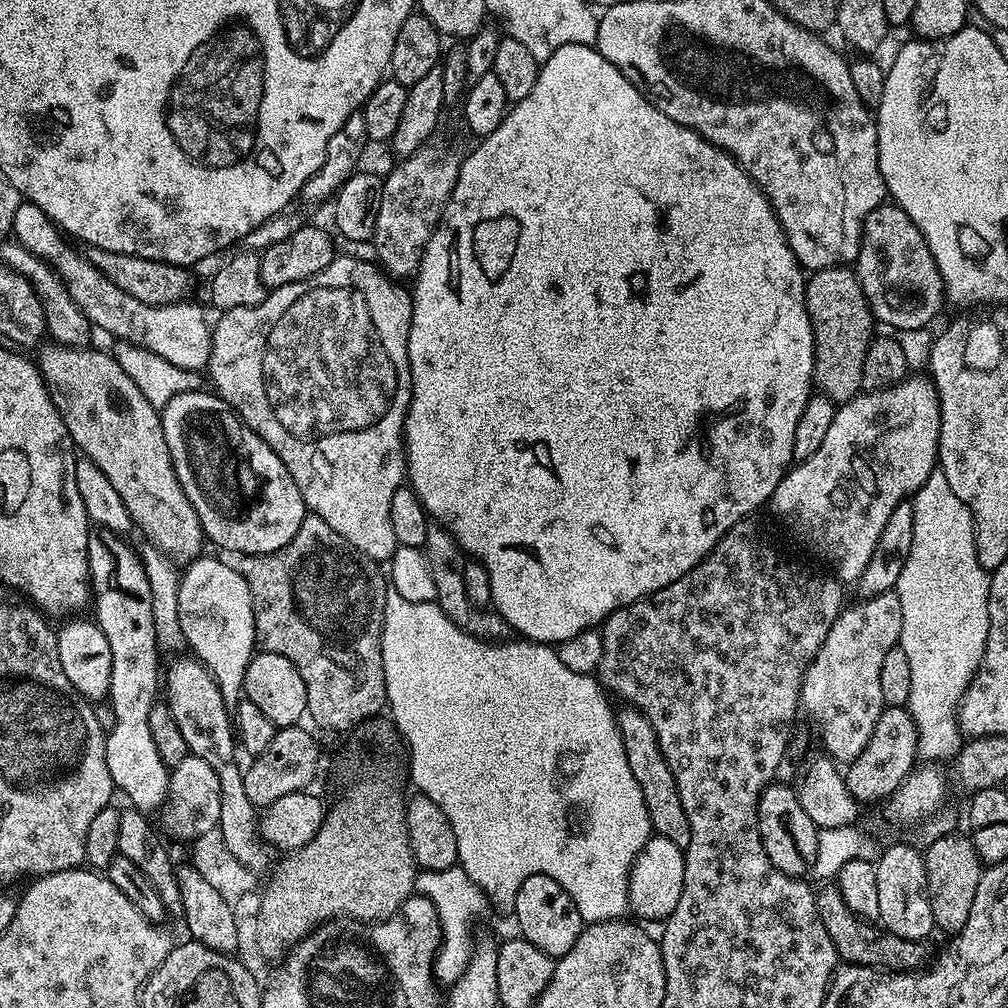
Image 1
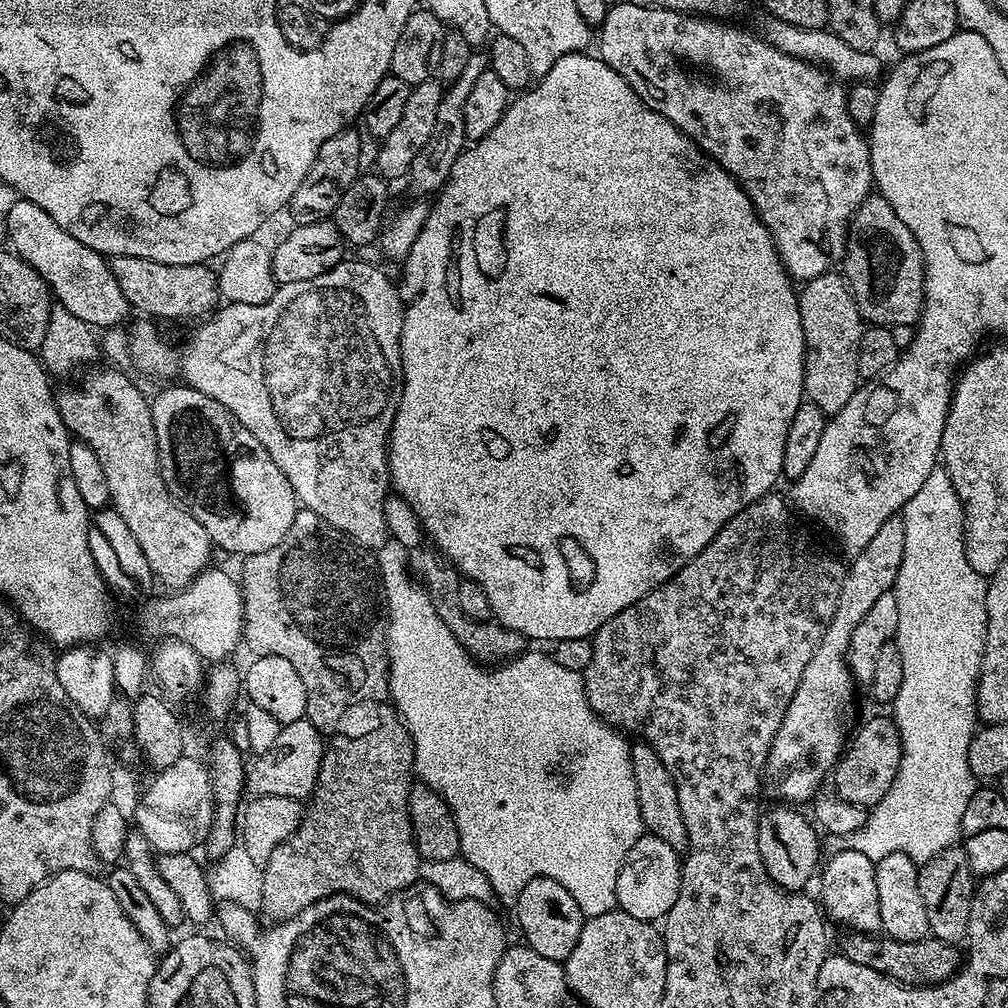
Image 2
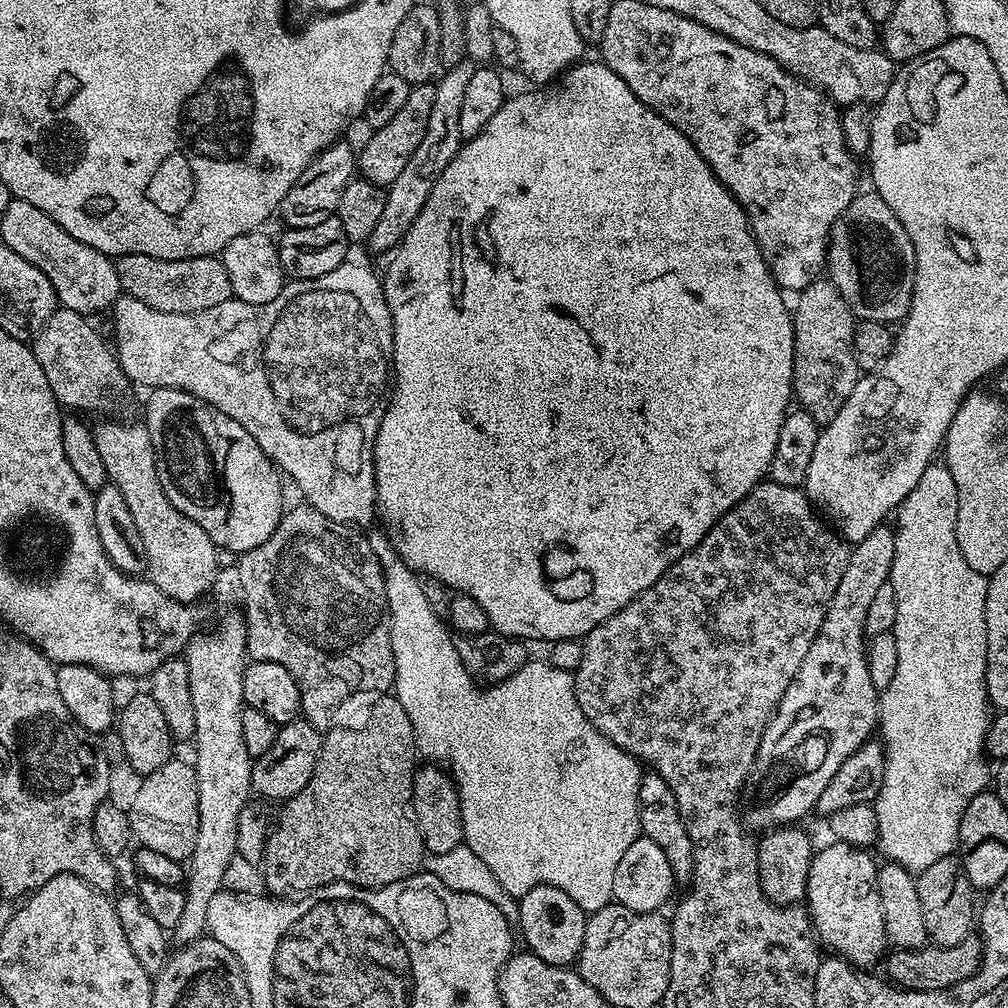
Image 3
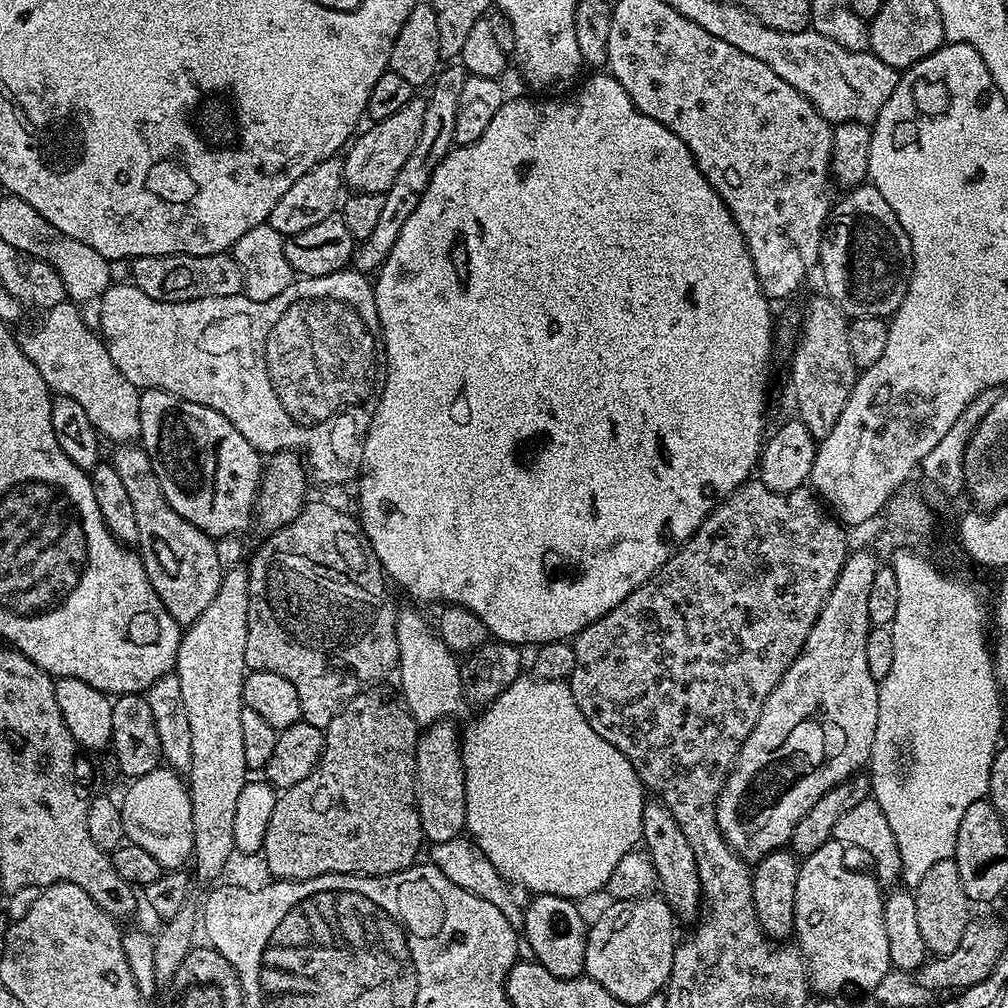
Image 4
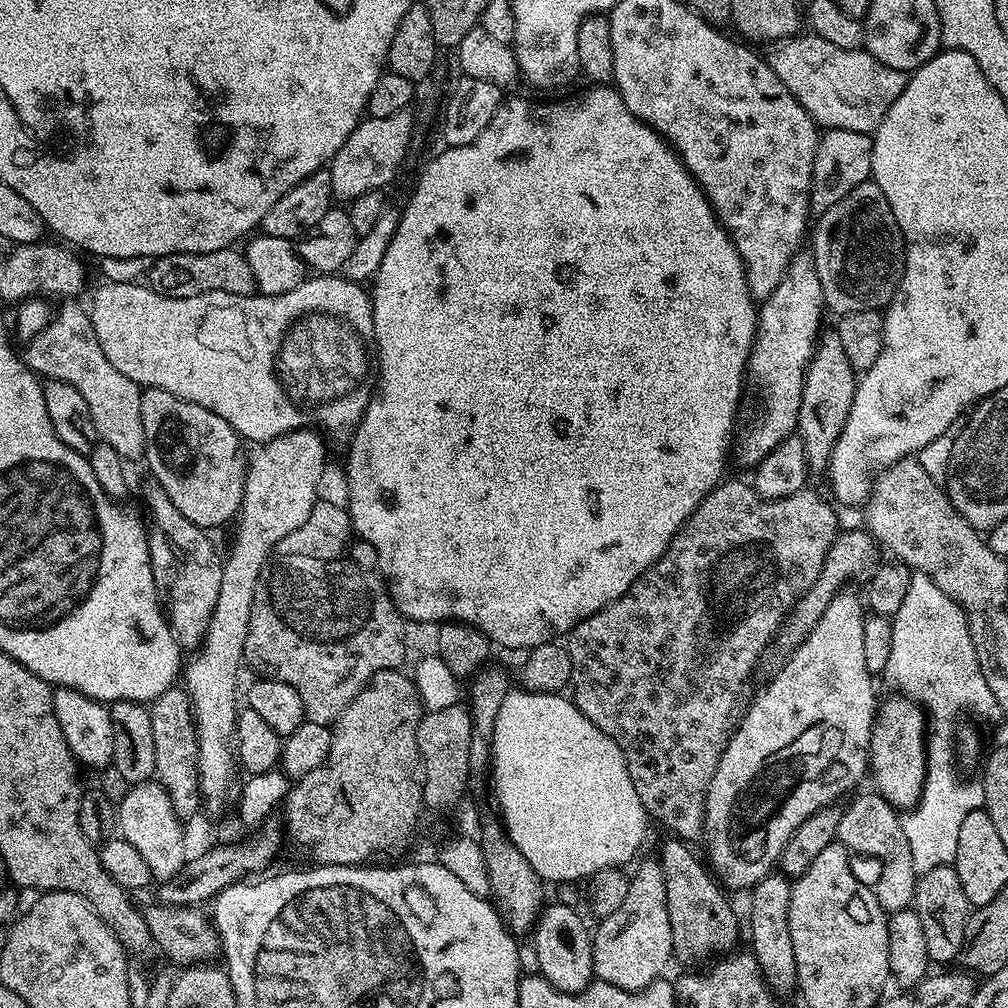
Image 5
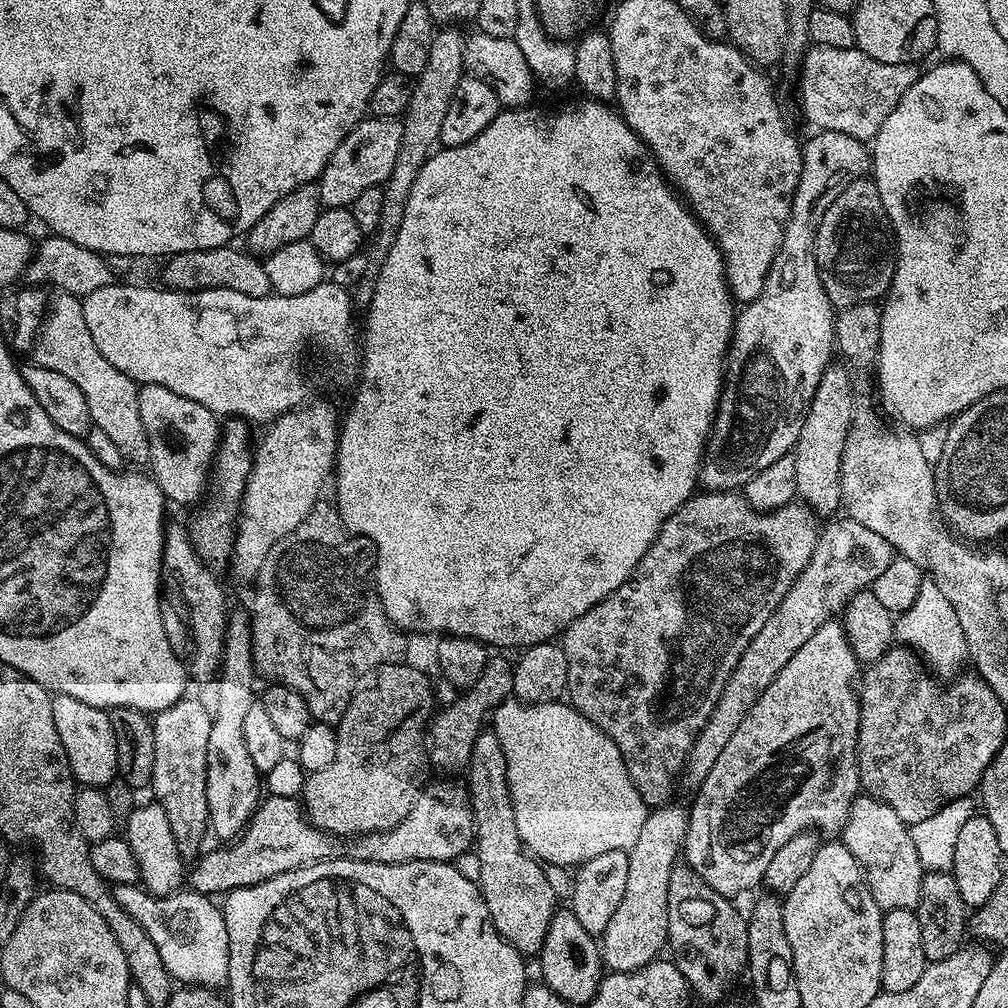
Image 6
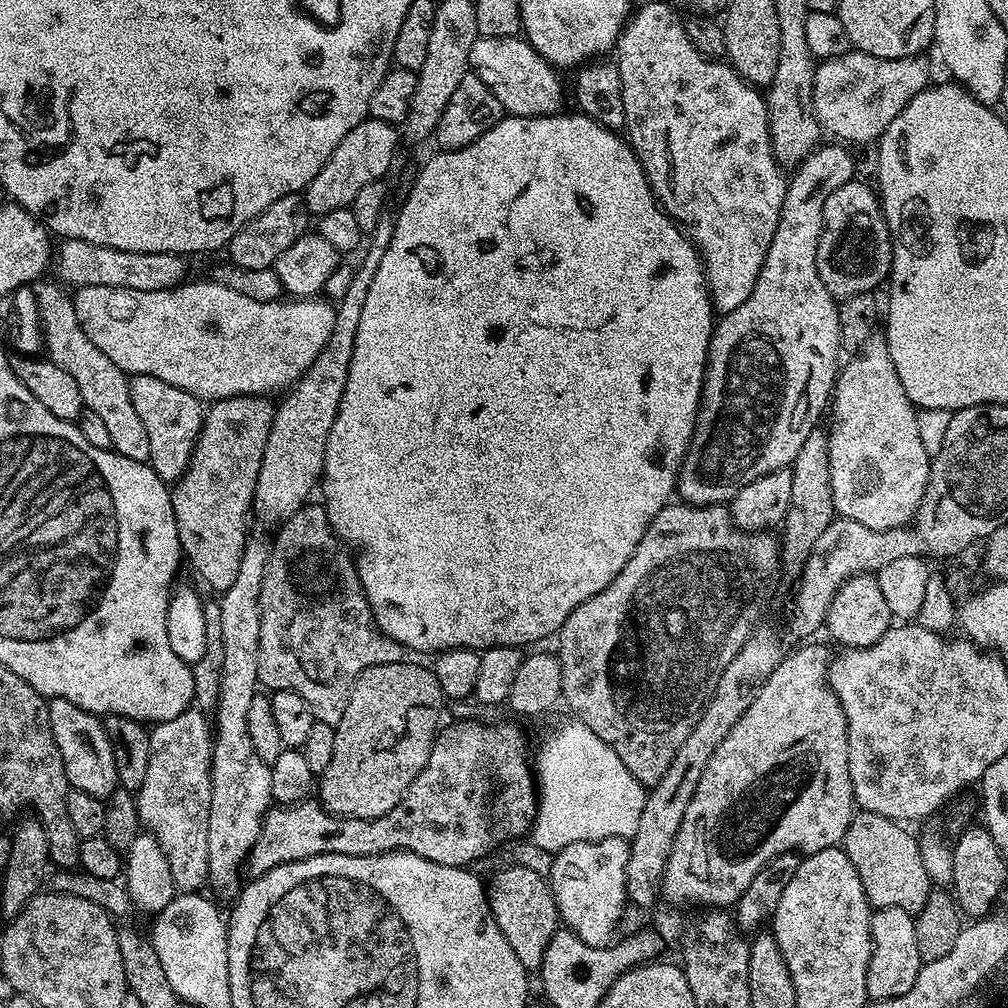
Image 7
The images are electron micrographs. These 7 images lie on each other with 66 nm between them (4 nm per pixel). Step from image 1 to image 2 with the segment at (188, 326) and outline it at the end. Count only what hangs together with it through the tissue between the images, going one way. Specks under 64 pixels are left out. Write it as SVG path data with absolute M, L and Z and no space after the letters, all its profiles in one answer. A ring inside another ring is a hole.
M17 199L10 208L7 219L7 243L9 247L48 284L57 303L74 317L100 330L117 327L131 311L108 260L92 247L78 241L54 222L46 210L29 200Z

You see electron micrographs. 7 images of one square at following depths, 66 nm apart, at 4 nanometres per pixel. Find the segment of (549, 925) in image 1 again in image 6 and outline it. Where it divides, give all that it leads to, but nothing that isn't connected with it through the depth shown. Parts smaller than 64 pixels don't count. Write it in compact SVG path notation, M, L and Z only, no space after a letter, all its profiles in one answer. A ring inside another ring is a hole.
M557 910L552 915L550 930L546 934L546 942L540 951L538 963L540 972L544 975L543 983L550 990L554 990L554 994L574 1006L582 1006L590 1002L590 998L594 998L605 971L593 933L586 931L582 922L578 922L578 918L570 910Z

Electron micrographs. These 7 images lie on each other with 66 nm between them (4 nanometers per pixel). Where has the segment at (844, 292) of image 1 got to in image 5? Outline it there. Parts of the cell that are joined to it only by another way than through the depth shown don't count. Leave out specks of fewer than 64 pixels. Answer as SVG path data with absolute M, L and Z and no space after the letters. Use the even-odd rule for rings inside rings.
M825 331L812 350L812 361L804 375L802 398L796 419L802 446L806 446L809 473L823 473L827 469L828 459L832 456L834 446L842 434L842 426L846 426L857 383L858 373L850 366L850 358L846 358L842 342L836 337L835 331Z

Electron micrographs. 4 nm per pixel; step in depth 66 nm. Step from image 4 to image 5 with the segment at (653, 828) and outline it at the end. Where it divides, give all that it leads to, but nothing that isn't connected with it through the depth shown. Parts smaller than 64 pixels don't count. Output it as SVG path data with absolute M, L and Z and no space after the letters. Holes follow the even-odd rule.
M679 838L668 839L672 840L661 846L658 859L662 866L662 878L666 882L666 910L670 914L670 934L675 959L707 961L717 954L735 949L740 932L742 936L742 924L741 921L740 924L736 921L736 912L728 905L721 885L714 879L705 861L701 857L700 861L688 849L691 847L685 841Z

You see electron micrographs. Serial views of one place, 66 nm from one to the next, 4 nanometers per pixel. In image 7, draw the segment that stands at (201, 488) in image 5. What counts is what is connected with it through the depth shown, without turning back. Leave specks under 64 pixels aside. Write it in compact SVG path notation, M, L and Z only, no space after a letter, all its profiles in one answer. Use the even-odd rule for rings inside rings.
M134 376L129 379L128 385L130 402L134 402L134 410L138 410L138 418L142 418L142 426L146 426L146 434L150 437L147 463L165 482L178 481L187 470L196 440L200 437L205 405L194 394L178 386L170 386L170 382L162 382L162 378Z

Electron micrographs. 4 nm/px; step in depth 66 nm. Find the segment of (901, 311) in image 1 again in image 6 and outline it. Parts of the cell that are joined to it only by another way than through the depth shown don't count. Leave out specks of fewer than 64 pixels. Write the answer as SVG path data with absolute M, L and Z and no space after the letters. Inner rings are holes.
M875 179L850 182L834 198L816 231L816 261L833 308L849 308L887 297L896 269L896 242Z

